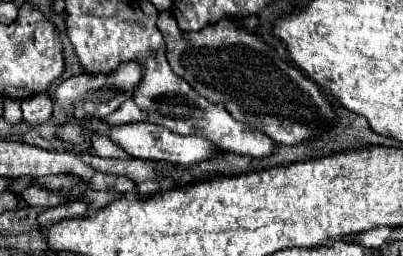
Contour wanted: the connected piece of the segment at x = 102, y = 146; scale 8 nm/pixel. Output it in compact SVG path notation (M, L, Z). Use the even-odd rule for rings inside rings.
M97 135L93 145L95 145L95 155L101 155L101 157L113 157L113 159L131 159L129 153L125 155L125 151L123 151L119 145L111 143L111 141L109 141L107 137L103 137L103 135Z

